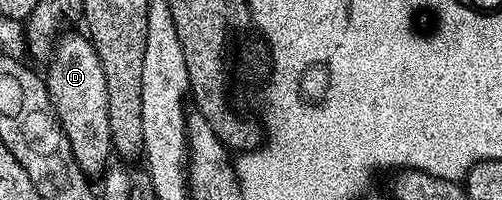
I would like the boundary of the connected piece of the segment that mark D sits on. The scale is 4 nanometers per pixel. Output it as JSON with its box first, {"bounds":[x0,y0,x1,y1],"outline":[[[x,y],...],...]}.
{"bounds":[45,33,113,176],"outline":[[[86,33],[66,34],[56,42],[54,54],[46,67],[48,70],[47,74],[45,73],[45,81],[49,100],[69,140],[69,148],[73,148],[73,160],[77,160],[83,174],[99,176],[108,169],[112,161],[110,158],[113,158],[105,72],[95,51],[96,45]]]}

